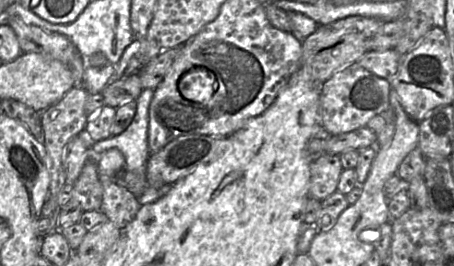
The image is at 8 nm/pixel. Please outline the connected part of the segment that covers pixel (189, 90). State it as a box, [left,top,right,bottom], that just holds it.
[179,68,218,102]

